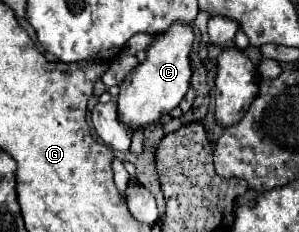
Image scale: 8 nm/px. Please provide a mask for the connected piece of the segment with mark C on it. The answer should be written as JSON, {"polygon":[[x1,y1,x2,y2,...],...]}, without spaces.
{"polygon":[[175,23,169,31,157,35,157,41,153,41,147,49,147,59,141,61,121,83,121,91,117,95,117,113,121,123,125,123,131,131,157,125,163,115,171,113,181,103,191,79,189,51,193,39,195,35,191,31,191,25]]}

